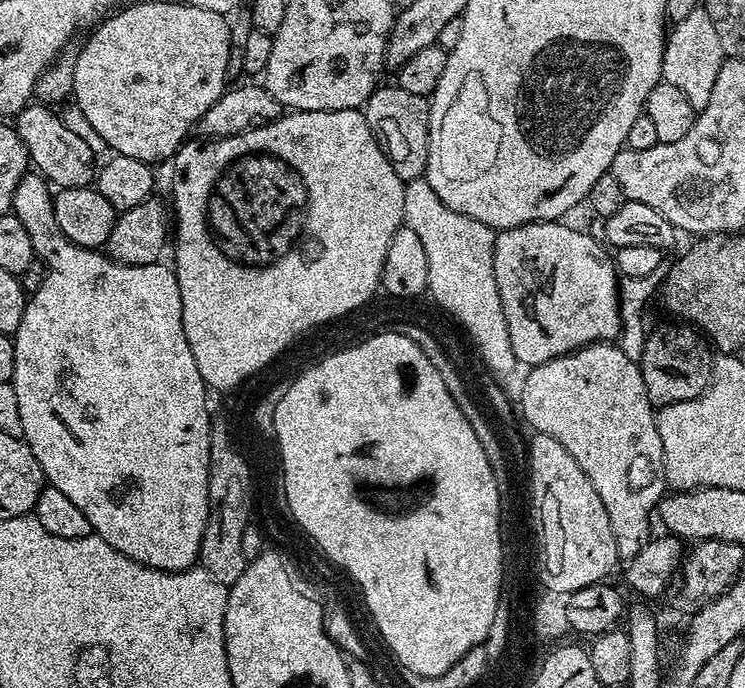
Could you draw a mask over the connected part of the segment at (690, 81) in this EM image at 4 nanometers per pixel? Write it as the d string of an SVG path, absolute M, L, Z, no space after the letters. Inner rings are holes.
M697 6L688 17L671 27L667 35L663 52L663 70L661 79L672 86L677 86L682 94L689 99L693 109L697 112L704 109L713 94L718 70L725 60L721 38L703 7Z

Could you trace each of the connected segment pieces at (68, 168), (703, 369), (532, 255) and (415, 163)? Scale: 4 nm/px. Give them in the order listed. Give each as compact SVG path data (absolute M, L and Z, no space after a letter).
M43 102L29 103L14 118L16 133L22 138L22 142L28 151L28 158L33 169L37 168L50 183L61 188L87 188L95 181L98 171L98 158L73 134L66 122L49 105Z
M682 322L664 324L647 335L642 359L638 362L646 383L646 394L654 408L674 402L693 400L712 381L714 354L707 339L691 325Z
M543 220L501 228L496 232L494 282L498 282L498 298L502 298L502 314L506 314L510 346L517 361L524 366L545 364L588 344L612 342L620 334L618 273L609 249L599 239L596 241L564 223L568 222Z
M378 86L363 106L364 117L386 154L394 174L402 181L421 179L428 171L428 147L430 146L429 97L409 94L395 86Z

